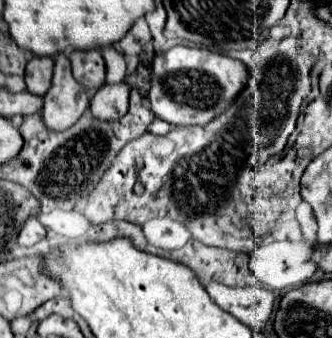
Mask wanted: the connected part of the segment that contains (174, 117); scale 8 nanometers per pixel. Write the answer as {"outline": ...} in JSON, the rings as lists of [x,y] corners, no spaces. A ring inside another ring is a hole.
{"outline":[[[179,45],[153,59],[149,91],[151,111],[171,125],[205,125],[233,103],[247,81],[249,71],[241,61],[209,49],[191,49]]]}

